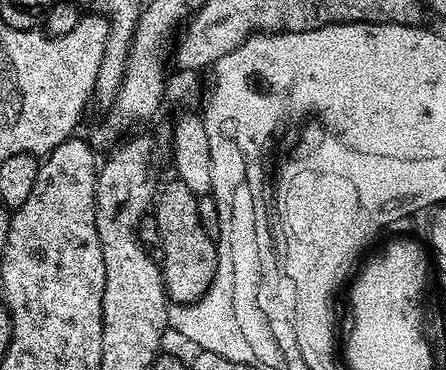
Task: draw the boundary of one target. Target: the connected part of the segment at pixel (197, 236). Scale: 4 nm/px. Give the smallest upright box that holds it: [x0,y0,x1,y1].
[156,186,216,305]

